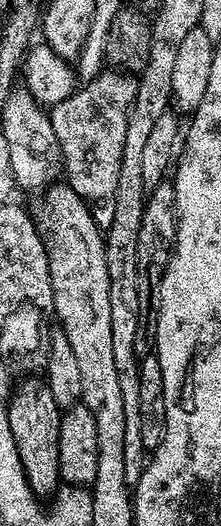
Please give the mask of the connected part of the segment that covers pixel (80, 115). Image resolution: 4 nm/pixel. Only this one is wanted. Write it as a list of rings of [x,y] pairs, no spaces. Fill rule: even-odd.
[[[104,69],[92,80],[77,86],[65,100],[50,107],[63,174],[69,175],[67,178],[71,186],[89,205],[107,204],[118,189],[118,173],[122,173],[122,148],[126,146],[126,125],[136,99],[137,82],[137,78],[127,71]]]

